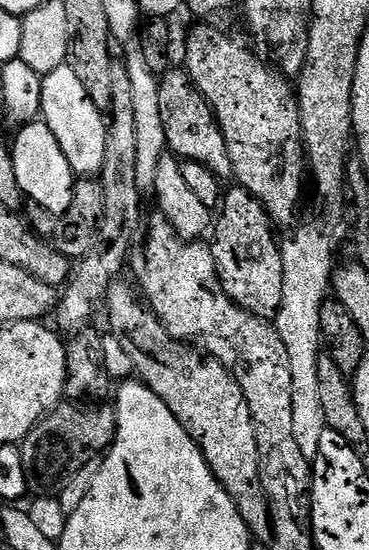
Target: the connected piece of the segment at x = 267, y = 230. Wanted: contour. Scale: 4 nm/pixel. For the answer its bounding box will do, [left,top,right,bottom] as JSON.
[211,188,283,320]

